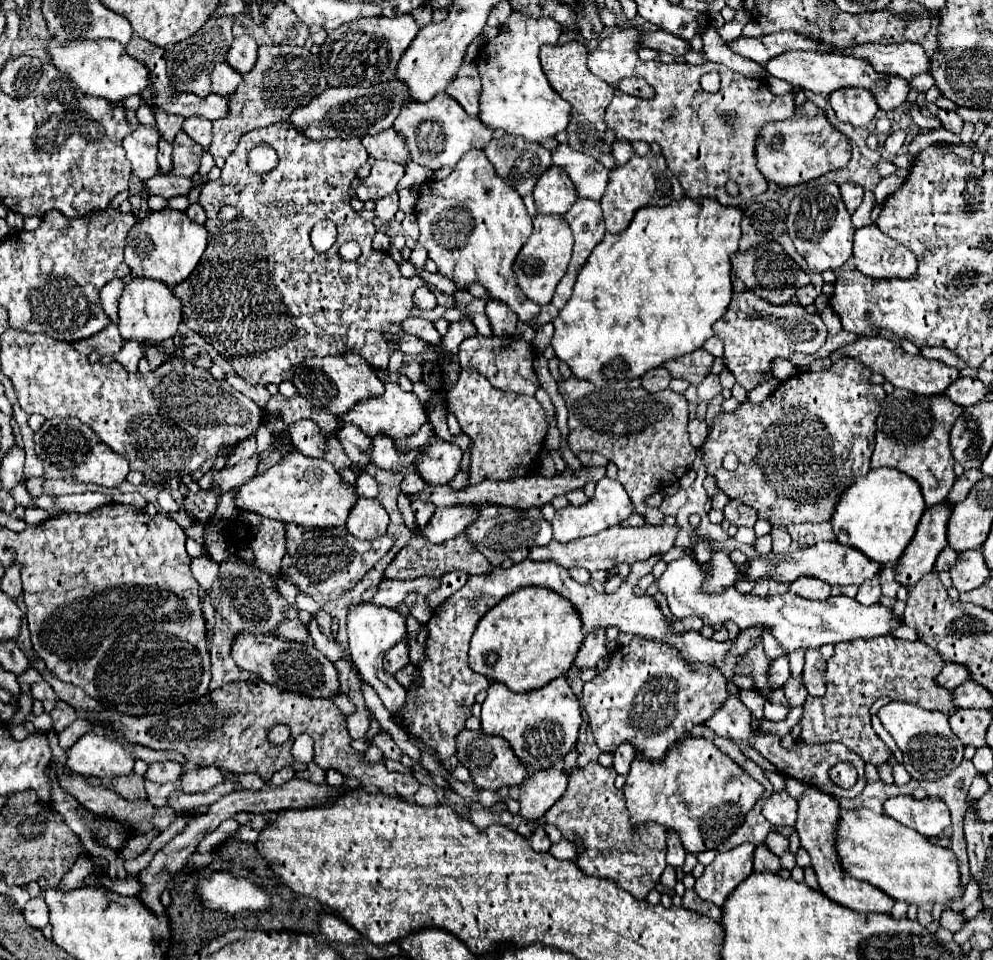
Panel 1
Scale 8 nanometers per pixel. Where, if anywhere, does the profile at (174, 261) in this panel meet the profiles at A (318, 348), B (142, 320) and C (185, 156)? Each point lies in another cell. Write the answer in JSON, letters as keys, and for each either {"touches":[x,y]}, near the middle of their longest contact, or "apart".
{"A":{"touches":[199,259]},"B":{"touches":[153,279]},"C":"apart"}

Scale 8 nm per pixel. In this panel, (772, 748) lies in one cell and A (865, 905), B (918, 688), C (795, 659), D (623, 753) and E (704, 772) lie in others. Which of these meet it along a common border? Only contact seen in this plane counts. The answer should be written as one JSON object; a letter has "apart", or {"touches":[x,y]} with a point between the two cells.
{"A":{"touches":[823,791]},"B":{"touches":[837,742]},"C":"apart","D":"apart","E":"apart"}

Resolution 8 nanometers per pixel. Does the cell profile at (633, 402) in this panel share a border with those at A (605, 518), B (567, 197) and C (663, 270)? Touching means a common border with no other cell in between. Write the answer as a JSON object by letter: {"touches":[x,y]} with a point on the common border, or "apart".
{"A":{"touches":[626,493]},"B":"apart","C":{"touches":[597,385]}}

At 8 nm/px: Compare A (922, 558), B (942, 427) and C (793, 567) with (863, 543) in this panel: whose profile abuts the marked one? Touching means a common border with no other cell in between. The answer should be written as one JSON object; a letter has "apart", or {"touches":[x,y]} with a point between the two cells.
{"A":{"touches":[913,535]},"B":{"touches":[906,475]},"C":{"touches":[859,550]}}

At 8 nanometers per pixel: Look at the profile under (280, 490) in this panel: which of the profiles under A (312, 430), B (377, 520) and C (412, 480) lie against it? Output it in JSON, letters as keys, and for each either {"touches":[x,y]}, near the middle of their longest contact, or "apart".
{"A":{"touches":[308,456]},"B":{"touches":[350,510]},"C":"apart"}

